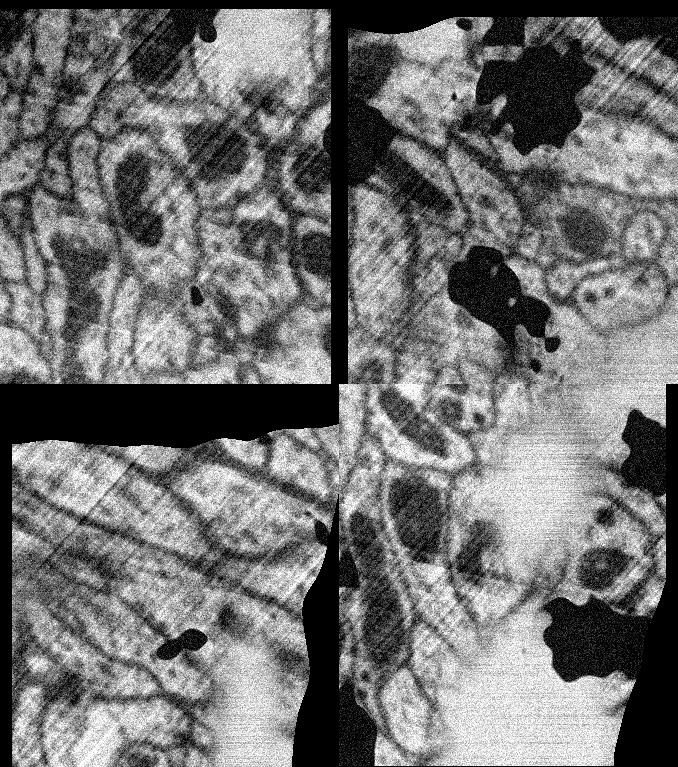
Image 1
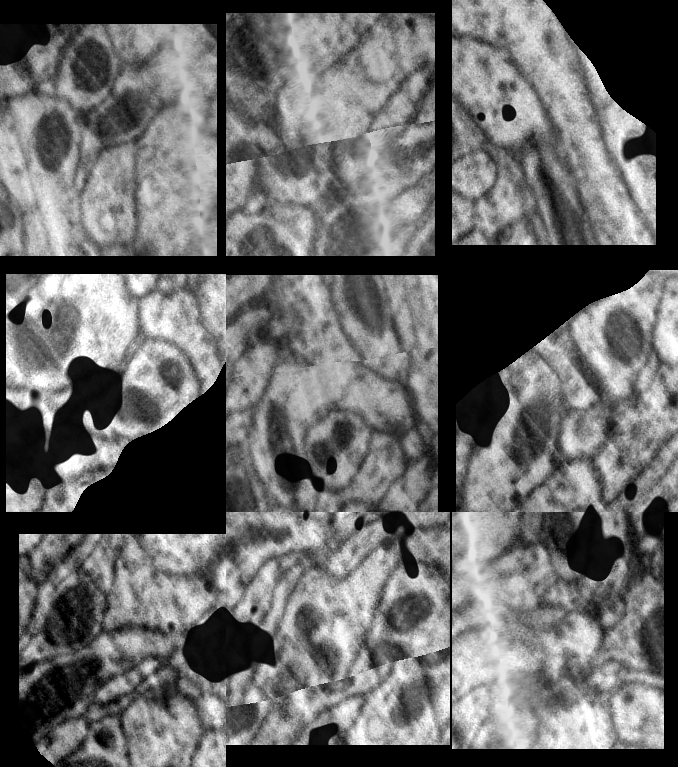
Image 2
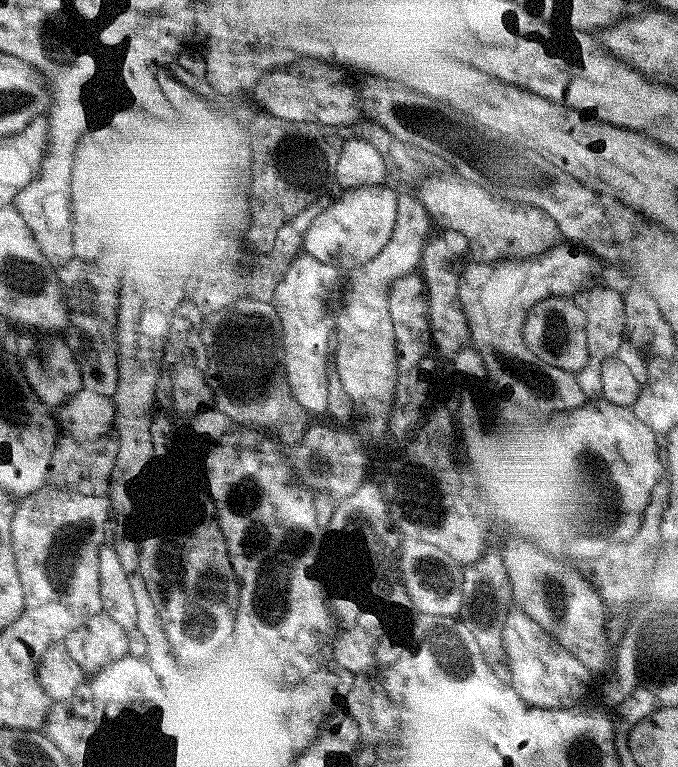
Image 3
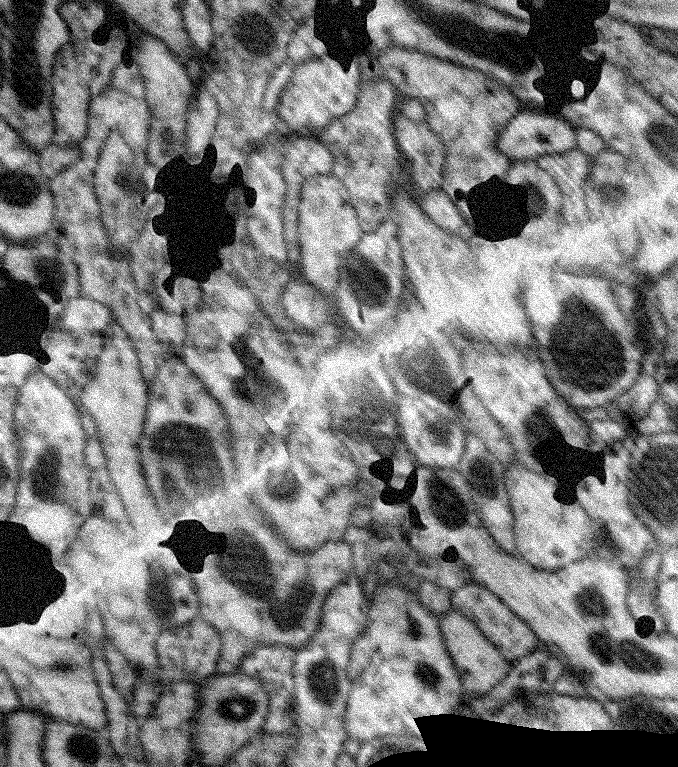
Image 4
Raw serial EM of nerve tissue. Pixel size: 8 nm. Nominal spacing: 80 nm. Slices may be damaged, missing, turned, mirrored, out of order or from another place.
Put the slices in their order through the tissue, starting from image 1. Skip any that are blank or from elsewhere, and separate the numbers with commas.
1, 2, 3, 4

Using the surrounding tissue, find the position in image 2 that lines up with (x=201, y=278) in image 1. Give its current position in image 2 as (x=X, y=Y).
(x=437, y=725)

